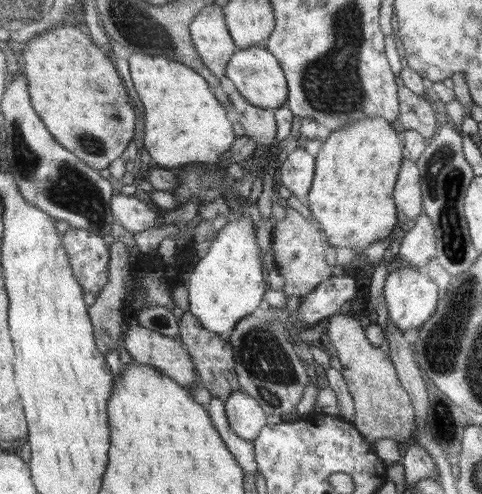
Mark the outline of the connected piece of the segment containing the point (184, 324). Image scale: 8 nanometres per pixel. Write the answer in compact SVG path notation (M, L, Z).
M188 311L179 321L179 336L193 360L200 382L213 397L225 401L233 392L240 389L234 368L232 345L226 337L206 330L200 321Z

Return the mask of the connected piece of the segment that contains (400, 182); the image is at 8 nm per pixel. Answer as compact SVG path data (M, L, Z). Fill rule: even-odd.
M404 155L397 174L393 199L395 200L398 212L415 220L420 218L422 213L420 181L421 176L417 164Z

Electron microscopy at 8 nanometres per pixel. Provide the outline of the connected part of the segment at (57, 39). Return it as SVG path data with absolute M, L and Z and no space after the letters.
M63 23L36 34L25 44L18 64L19 72L27 80L31 105L56 142L97 171L108 168L112 161L122 156L122 152L135 136L135 120L139 114L136 114L131 104L116 65L106 57L104 49L96 46L85 28Z

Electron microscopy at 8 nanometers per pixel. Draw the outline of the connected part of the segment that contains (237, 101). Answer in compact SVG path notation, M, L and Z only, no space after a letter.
M237 90L229 95L229 99L240 114L239 124L242 125L246 136L255 140L258 145L264 146L276 140L274 110L254 107L254 104L250 104Z

